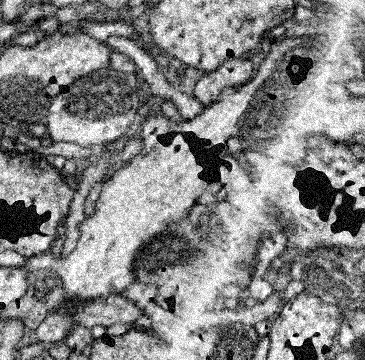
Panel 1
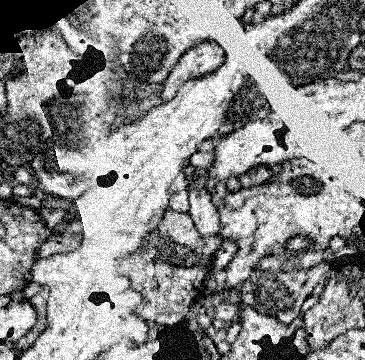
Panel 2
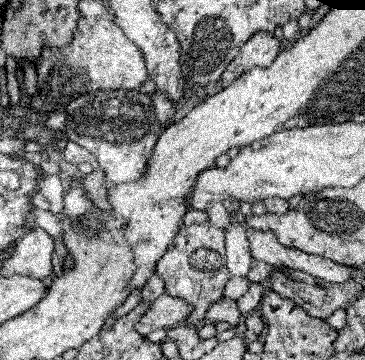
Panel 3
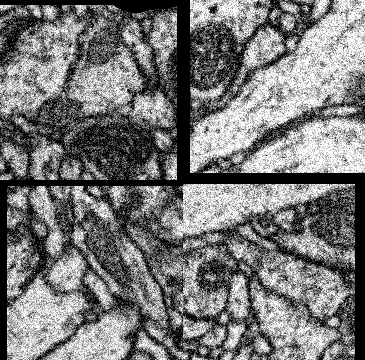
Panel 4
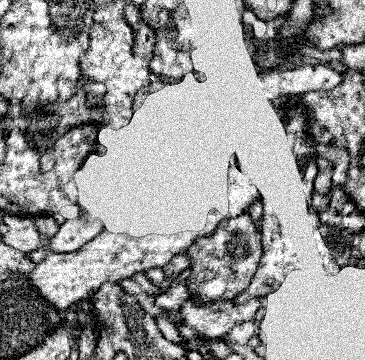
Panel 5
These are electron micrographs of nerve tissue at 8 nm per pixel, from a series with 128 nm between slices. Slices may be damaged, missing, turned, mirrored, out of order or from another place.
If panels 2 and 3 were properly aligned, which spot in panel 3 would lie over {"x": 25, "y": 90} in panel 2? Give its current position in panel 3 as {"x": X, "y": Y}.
{"x": 49, "y": 39}

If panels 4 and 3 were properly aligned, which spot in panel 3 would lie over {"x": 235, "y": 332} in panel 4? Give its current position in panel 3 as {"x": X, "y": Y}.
{"x": 234, "y": 313}

